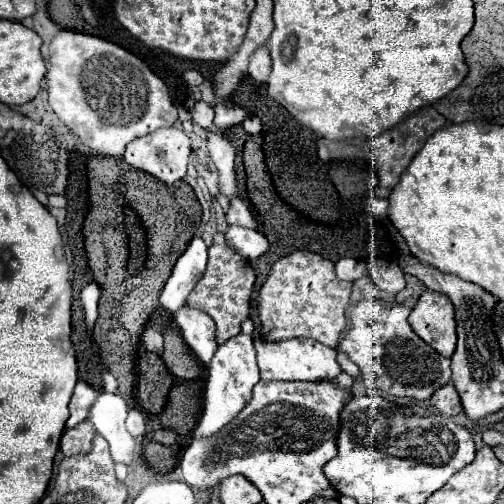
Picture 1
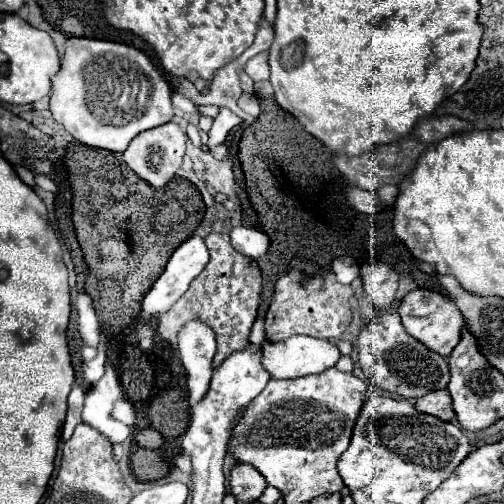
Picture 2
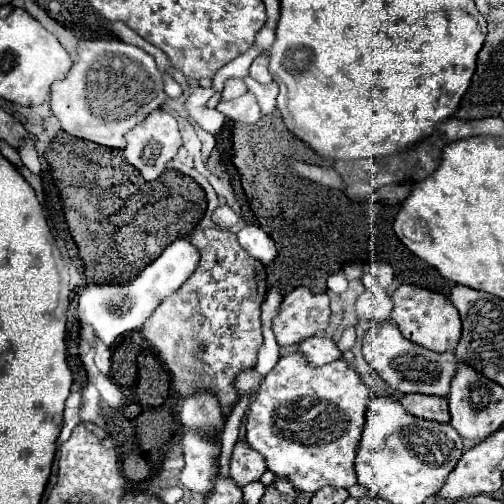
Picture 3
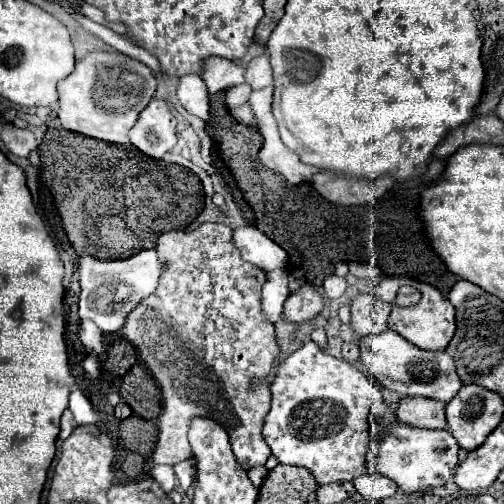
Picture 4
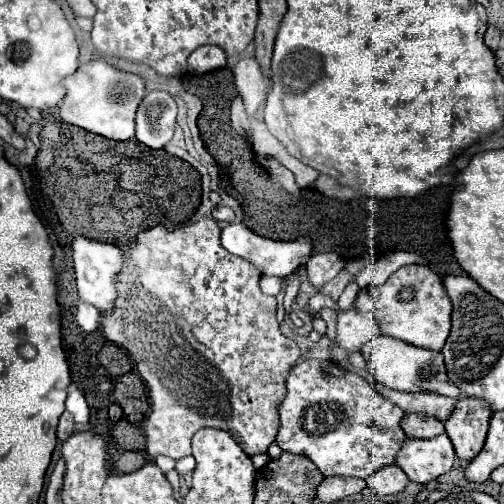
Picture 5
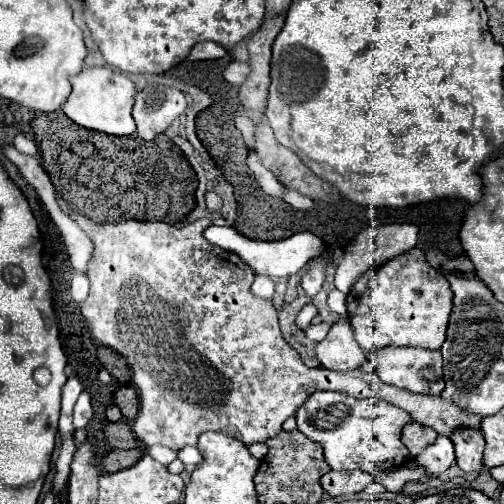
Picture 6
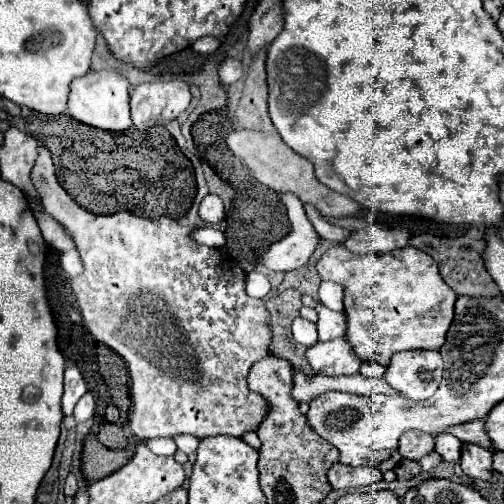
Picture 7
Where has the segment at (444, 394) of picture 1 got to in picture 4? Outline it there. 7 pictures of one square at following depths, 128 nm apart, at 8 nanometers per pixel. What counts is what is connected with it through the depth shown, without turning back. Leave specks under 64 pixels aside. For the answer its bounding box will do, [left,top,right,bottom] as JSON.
[396,396,446,428]

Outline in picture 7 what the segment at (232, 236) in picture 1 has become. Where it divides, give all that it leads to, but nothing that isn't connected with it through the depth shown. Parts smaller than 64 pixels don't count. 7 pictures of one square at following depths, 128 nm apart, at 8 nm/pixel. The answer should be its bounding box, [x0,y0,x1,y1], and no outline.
[192,192,320,272]

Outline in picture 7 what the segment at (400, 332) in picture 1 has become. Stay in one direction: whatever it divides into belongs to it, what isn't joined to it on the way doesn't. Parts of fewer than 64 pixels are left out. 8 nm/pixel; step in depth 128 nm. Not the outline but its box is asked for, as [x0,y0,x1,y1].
[384,350,442,400]

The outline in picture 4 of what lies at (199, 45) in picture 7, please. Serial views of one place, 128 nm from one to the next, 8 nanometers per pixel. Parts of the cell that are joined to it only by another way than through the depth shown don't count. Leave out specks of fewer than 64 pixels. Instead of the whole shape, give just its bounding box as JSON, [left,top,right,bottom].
[202,58,244,94]

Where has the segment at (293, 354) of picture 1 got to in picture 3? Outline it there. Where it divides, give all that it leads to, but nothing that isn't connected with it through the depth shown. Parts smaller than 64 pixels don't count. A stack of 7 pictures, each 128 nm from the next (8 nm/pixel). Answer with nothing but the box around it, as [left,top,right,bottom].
[296,336,342,368]

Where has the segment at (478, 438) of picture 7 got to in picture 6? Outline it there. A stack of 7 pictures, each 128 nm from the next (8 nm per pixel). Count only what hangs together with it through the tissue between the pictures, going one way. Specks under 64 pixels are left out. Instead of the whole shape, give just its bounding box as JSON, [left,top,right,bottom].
[58,198,480,450]

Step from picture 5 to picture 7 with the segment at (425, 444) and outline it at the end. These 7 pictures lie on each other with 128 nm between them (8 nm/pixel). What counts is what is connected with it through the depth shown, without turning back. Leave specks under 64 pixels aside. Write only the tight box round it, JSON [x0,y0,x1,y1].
[434,434,462,462]

